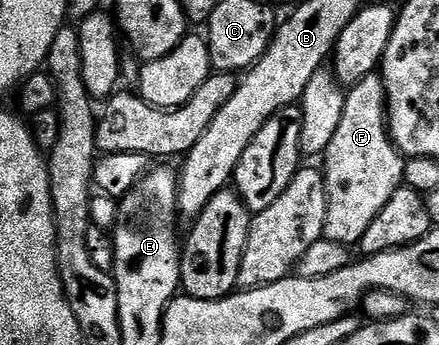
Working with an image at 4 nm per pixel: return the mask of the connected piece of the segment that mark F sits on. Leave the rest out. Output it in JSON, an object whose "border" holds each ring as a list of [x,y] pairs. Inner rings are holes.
{"border":[[[378,73],[370,74],[347,90],[345,112],[341,116],[341,124],[337,124],[337,133],[329,144],[327,153],[322,155],[321,169],[325,188],[327,189],[327,215],[323,237],[339,244],[354,247],[365,236],[369,224],[385,204],[389,204],[389,196],[397,192],[403,182],[404,155],[399,153],[391,140],[387,121],[387,93],[383,87],[383,79]]]}

